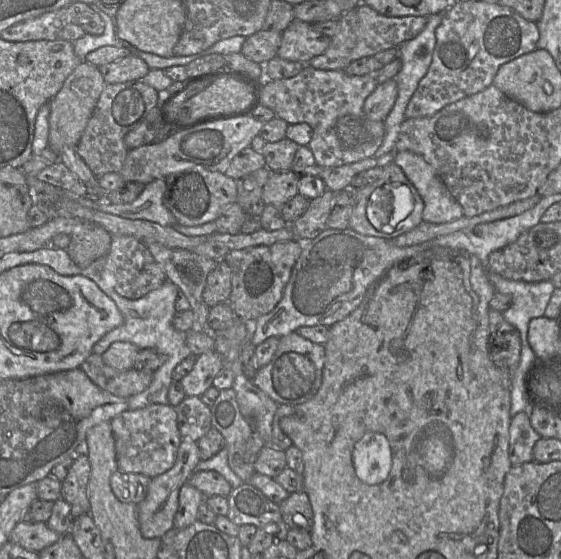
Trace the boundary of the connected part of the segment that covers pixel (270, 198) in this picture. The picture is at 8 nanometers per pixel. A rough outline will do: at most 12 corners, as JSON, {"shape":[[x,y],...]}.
{"shape":[[291,170],[272,172],[263,202],[280,209],[298,195],[299,177]]}

